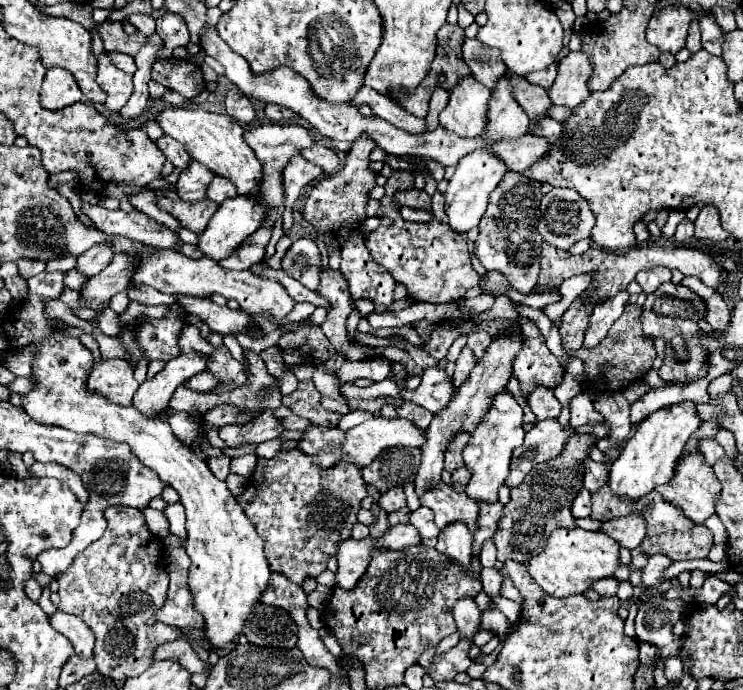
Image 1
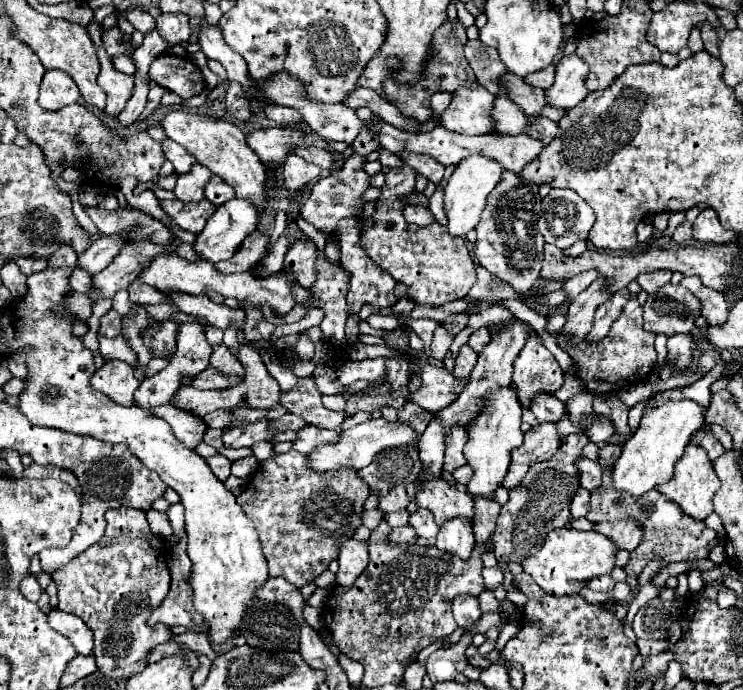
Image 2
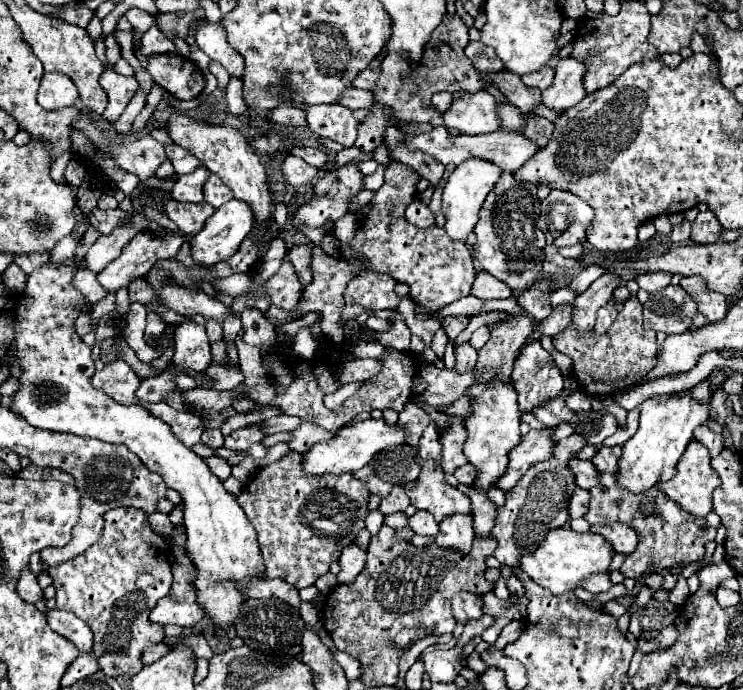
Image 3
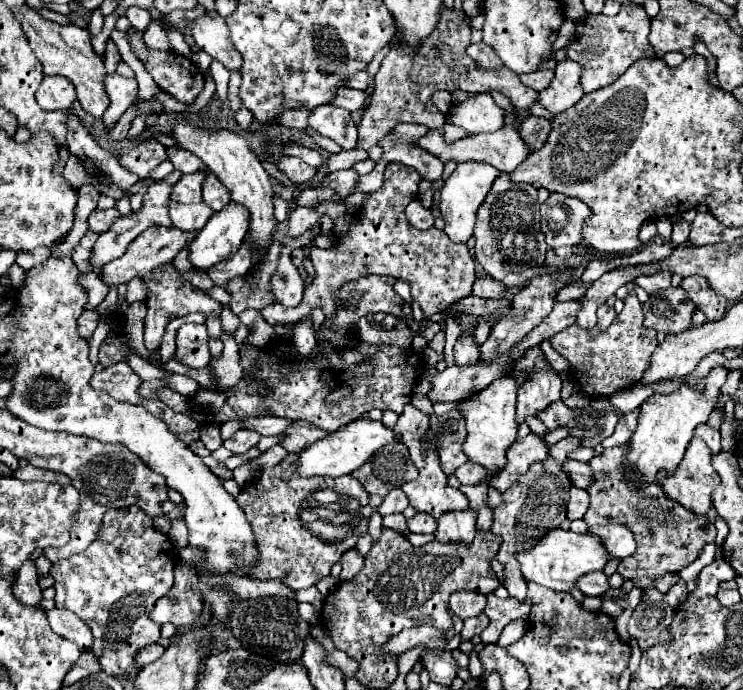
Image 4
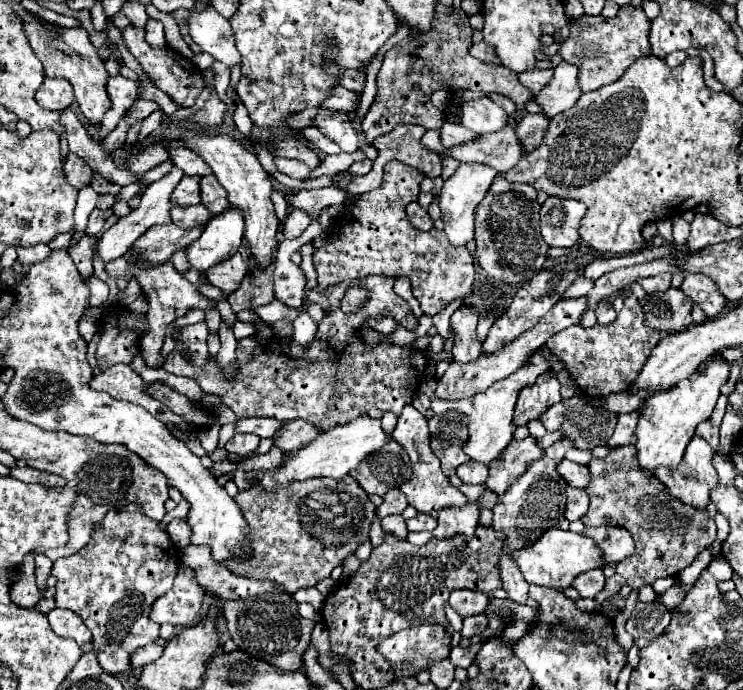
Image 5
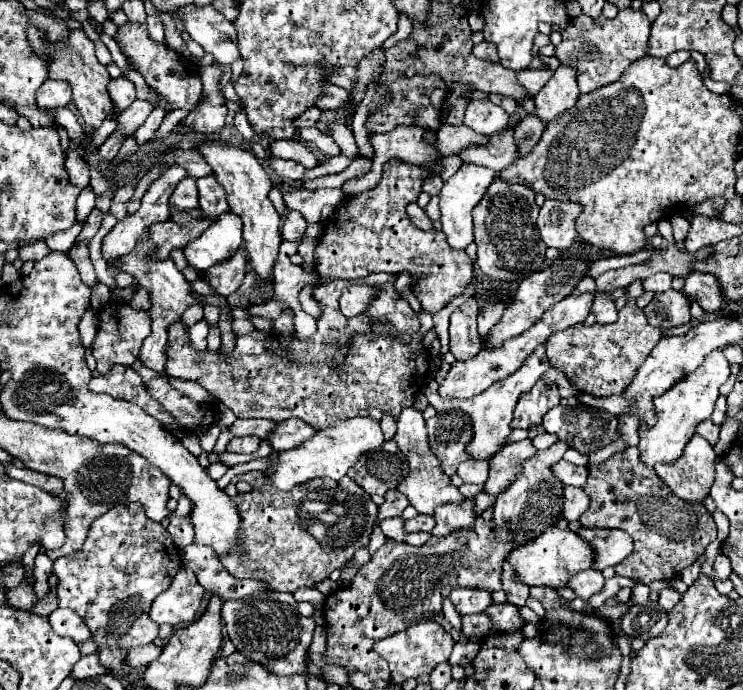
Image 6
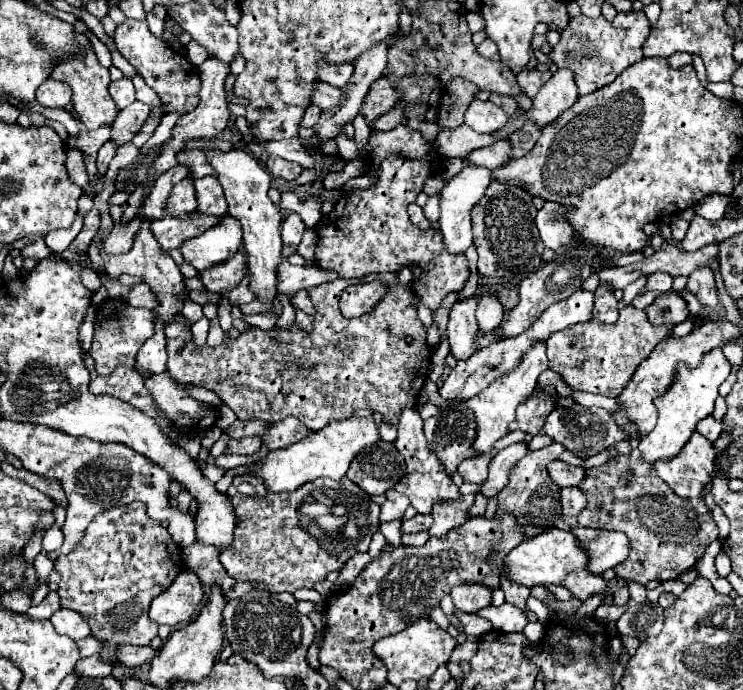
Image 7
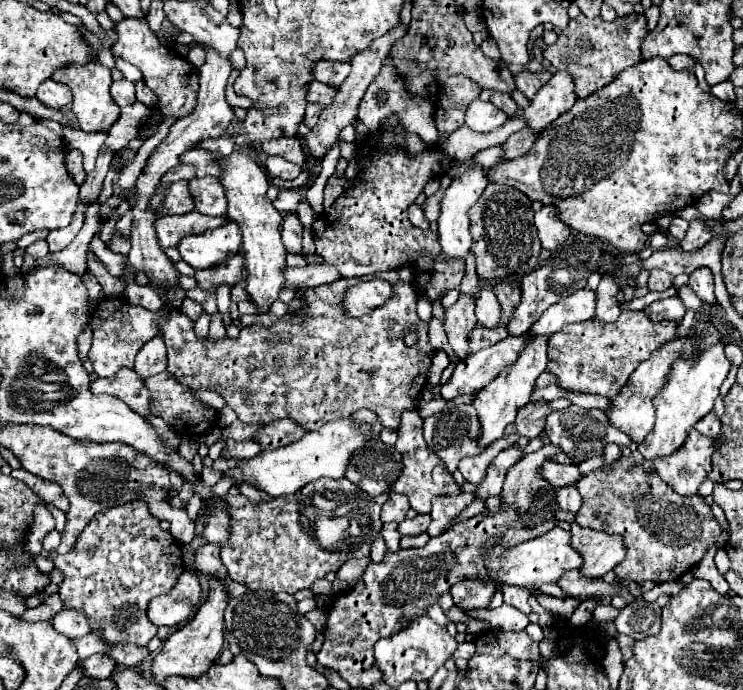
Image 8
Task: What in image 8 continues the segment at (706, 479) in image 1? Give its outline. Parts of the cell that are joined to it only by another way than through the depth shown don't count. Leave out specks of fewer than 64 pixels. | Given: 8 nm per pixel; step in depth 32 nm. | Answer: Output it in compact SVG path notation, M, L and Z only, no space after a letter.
M696 428L688 430L688 440L672 456L654 458L656 472L660 478L680 496L698 494L698 486L706 480L710 466L710 456L714 452L712 438L702 436Z

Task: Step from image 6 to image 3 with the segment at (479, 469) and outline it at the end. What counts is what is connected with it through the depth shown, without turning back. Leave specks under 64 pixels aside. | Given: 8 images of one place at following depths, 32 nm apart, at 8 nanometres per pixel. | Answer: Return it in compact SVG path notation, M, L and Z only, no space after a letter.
M464 464L464 466L460 466L460 468L454 472L454 476L458 478L460 484L474 484L474 480L476 480L476 476L478 476L478 470L476 470L476 466L472 466L472 464Z

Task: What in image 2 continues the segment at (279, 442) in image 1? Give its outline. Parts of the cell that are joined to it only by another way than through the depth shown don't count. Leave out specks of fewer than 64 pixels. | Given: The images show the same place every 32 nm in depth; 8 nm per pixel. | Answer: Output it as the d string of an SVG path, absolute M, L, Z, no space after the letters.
M270 441L258 442L251 448L256 459L258 461L263 461L272 456L274 444Z

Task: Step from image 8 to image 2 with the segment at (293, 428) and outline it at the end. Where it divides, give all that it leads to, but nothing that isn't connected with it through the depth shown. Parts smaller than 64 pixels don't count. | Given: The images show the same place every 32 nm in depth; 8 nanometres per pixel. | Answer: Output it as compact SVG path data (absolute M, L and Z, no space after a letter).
M306 424L304 428L300 428L296 432L296 440L292 442L292 448L298 450L300 454L308 456L308 452L312 452L312 448L316 448L320 444L330 444L332 440L338 440L338 436L340 436L340 430L326 430L326 428Z

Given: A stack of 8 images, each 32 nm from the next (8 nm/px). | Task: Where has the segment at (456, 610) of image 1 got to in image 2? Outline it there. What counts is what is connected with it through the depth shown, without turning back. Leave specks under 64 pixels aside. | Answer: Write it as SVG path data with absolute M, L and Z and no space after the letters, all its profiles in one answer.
M460 594L460 596L456 596L456 600L452 602L452 612L454 612L454 620L456 620L458 626L462 626L464 630L470 628L470 626L482 616L478 598L476 598L476 596L470 596L470 594Z

